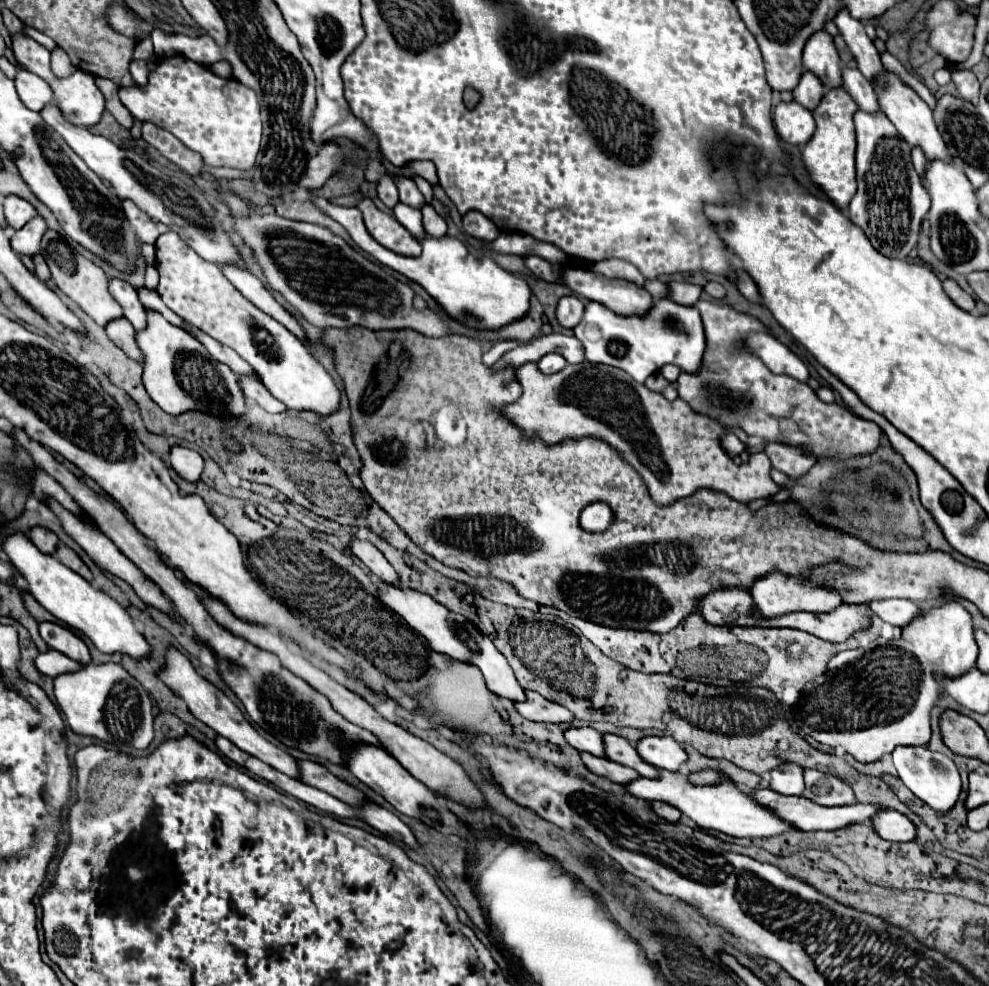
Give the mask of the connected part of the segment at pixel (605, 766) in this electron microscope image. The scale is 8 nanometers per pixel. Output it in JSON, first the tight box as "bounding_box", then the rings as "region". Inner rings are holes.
{"bounding_box":[579,752,639,784],"region":[[[579,752],[583,764],[597,776],[605,776],[617,784],[625,784],[625,782],[631,782],[633,778],[639,778],[639,774],[631,768],[625,768],[617,762],[611,762],[611,760],[605,760],[601,756],[593,756],[593,754],[585,754],[585,752]]]}

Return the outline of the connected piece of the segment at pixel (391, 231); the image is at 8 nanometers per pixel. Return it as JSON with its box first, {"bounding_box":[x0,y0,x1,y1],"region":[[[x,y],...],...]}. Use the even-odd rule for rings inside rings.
{"bounding_box":[357,198,421,256],"region":[[[363,198],[357,202],[357,208],[363,214],[364,224],[369,234],[385,248],[403,254],[403,256],[419,256],[421,244],[415,240],[407,228],[403,228],[393,216],[381,212],[373,201]]]}

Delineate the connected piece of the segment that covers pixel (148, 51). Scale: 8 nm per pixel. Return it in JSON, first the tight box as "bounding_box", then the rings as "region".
{"bounding_box":[133,36,153,60],"region":[[[147,36],[147,38],[141,40],[141,44],[137,44],[133,58],[135,58],[135,60],[137,60],[137,58],[149,58],[151,54],[153,54],[153,42],[151,42],[151,38]]]}

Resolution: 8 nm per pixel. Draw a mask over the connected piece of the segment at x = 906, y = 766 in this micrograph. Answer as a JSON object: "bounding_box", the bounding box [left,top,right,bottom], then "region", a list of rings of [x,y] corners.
{"bounding_box":[893,746,961,812],"region":[[[897,746],[893,750],[893,762],[897,768],[897,776],[903,780],[903,784],[931,808],[947,812],[957,802],[961,792],[961,778],[957,766],[949,756],[933,752],[927,746]]]}

